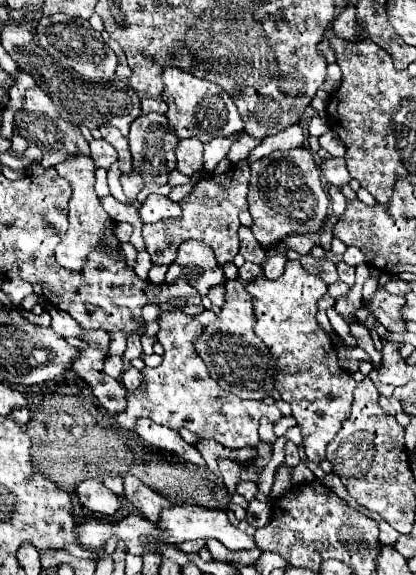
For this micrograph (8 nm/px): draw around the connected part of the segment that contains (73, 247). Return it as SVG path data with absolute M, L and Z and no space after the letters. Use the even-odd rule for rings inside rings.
M69 154L65 162L57 164L55 166L59 176L63 176L71 188L73 188L73 196L71 196L71 202L69 202L69 230L65 234L65 240L61 240L61 244L55 248L55 256L57 256L57 262L63 266L63 268L69 268L69 270L81 270L89 252L97 246L109 246L113 252L119 248L119 240L113 232L115 224L111 222L109 214L101 208L99 204L99 198L93 190L93 184L95 184L95 166L93 166L93 160L87 156L87 154Z

